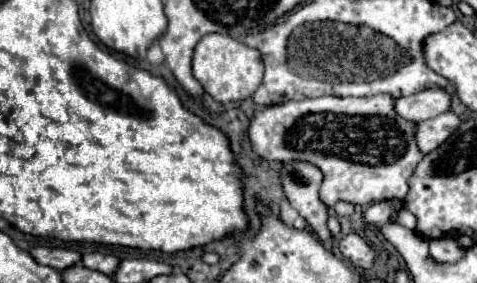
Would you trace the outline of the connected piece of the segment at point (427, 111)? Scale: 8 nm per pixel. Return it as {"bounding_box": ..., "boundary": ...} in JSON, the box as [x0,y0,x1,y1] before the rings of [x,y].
{"bounding_box":[394,89,450,123],"boundary":[[[426,89],[394,101],[394,111],[410,123],[420,123],[450,109],[450,95],[442,89]]]}

